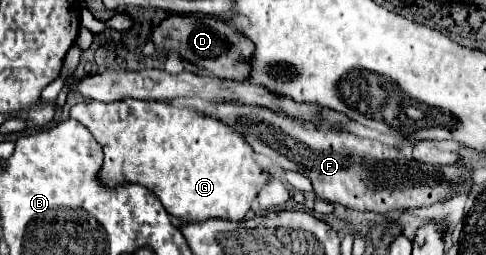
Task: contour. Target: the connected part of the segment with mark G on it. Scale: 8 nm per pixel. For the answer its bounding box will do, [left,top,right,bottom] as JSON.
[71,99,271,221]

